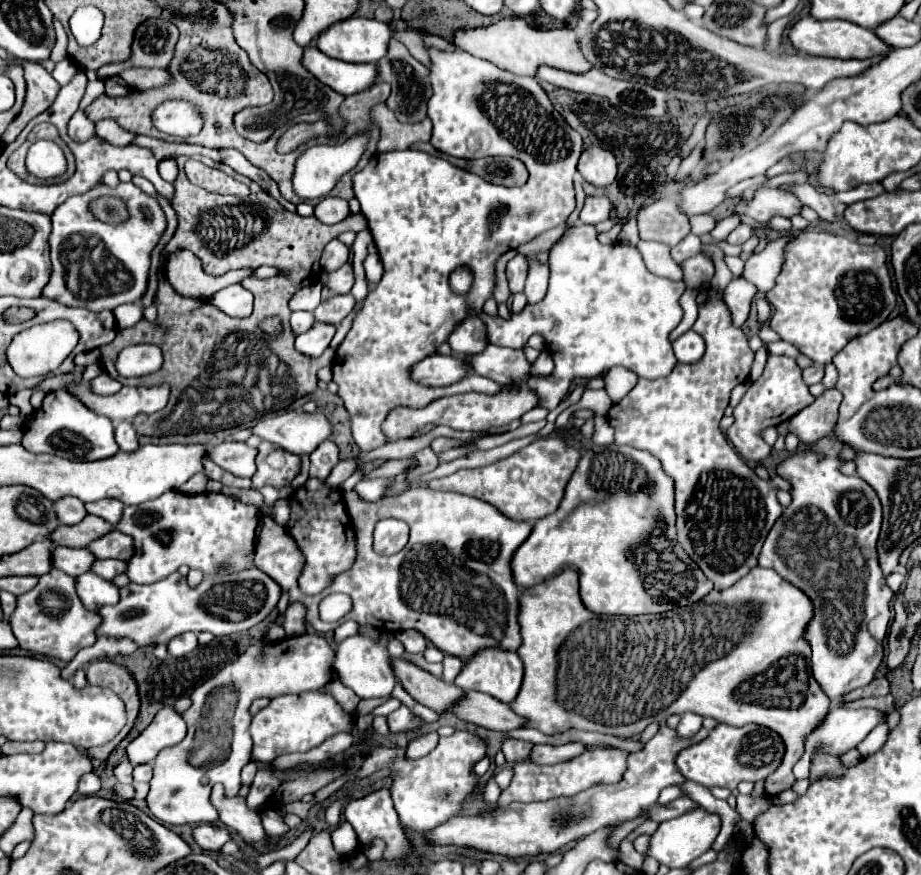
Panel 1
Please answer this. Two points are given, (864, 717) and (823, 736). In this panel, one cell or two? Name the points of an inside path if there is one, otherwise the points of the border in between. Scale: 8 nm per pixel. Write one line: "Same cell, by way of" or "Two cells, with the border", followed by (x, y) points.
Same cell, by way of (845, 728)

